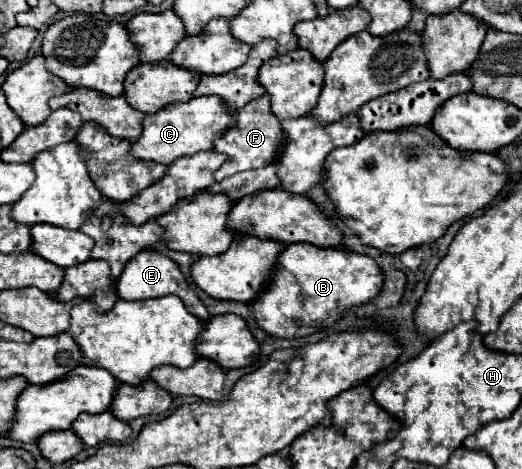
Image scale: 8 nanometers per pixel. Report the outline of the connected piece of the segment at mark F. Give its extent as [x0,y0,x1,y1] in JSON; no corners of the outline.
[214,95,284,181]

